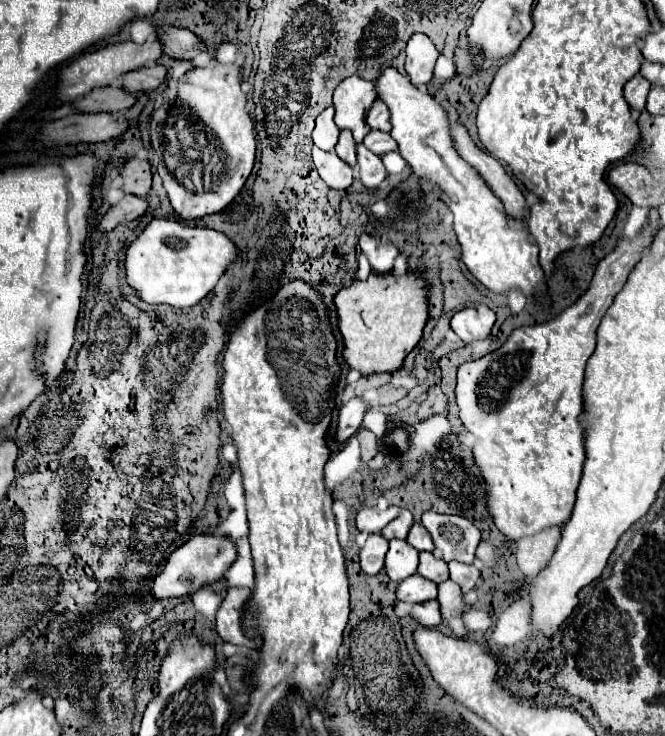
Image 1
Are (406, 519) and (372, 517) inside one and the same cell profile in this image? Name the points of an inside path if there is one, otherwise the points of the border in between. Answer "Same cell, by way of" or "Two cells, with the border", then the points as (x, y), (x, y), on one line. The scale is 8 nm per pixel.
Two cells, with the border (381, 532), (391, 521), (393, 521), (393, 519), (396, 519), (399, 516), (400, 508)

